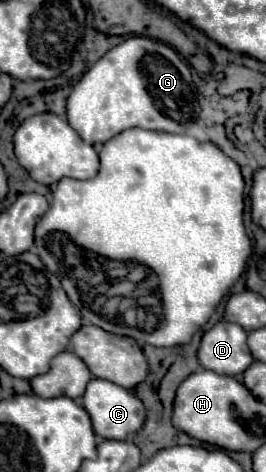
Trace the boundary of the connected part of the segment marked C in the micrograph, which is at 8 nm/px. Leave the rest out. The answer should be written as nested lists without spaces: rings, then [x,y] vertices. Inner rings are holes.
[[[92,379],[86,385],[84,409],[92,417],[94,433],[104,439],[128,439],[144,425],[144,419],[146,419],[144,403],[128,389],[124,389],[112,381],[106,381],[106,379]]]

